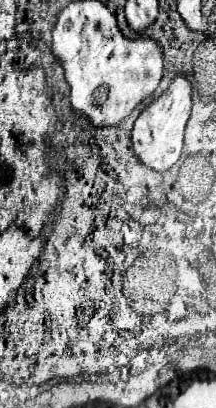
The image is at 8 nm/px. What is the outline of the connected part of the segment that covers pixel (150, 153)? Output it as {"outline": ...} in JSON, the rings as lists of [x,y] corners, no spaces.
{"outline":[[[178,75],[172,79],[170,87],[140,113],[132,129],[132,147],[136,157],[146,167],[154,171],[168,171],[172,165],[178,163],[184,147],[182,139],[186,121],[190,117],[190,107],[192,107],[192,85],[186,75]]]}

